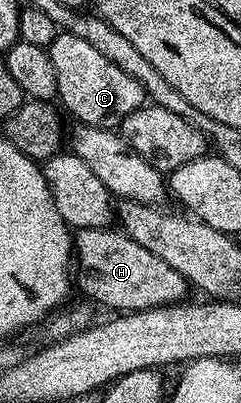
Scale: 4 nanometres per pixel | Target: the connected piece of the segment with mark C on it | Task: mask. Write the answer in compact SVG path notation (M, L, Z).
M59 32L55 35L49 53L53 60L53 72L57 72L58 101L63 101L62 109L76 114L79 117L76 119L82 125L115 128L125 116L129 116L129 112L144 105L145 95L141 84L137 84L129 72L121 72L113 60L105 60L105 56L101 56L101 52L97 52L89 40Z

